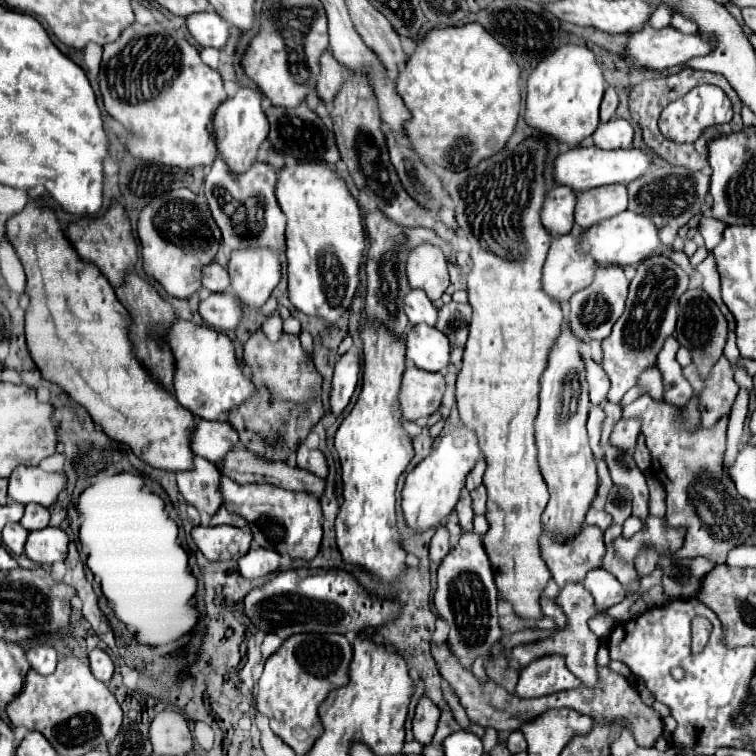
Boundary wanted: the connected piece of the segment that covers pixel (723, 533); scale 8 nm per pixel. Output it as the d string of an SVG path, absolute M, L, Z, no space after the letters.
M649 395L637 397L631 405L623 409L623 419L641 419L641 431L645 435L647 449L651 451L651 473L661 481L667 493L667 523L675 529L683 527L685 539L683 547L671 555L675 559L695 559L705 557L713 563L725 563L727 553L747 543L753 535L753 511L743 499L735 485L723 475L721 461L725 453L725 431L727 417L723 417L711 429L699 427L695 431L685 431L681 427L679 409L669 403L655 403Z

